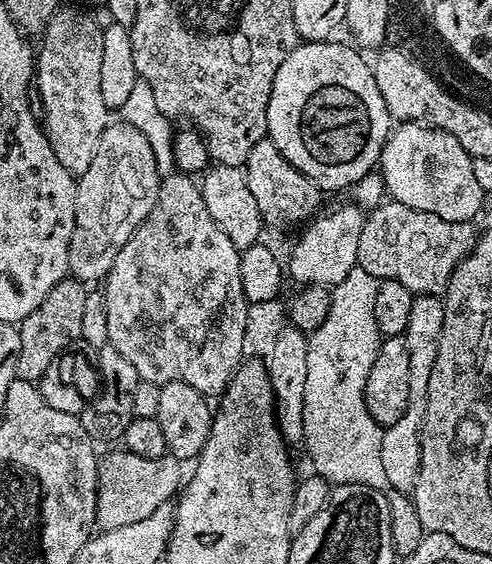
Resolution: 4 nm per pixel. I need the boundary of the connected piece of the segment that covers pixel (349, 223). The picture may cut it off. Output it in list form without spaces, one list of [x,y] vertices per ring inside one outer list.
[[[347,202],[323,215],[313,217],[292,248],[286,268],[291,276],[304,286],[335,286],[350,269],[357,267],[358,240],[366,219],[365,211],[354,202]]]

